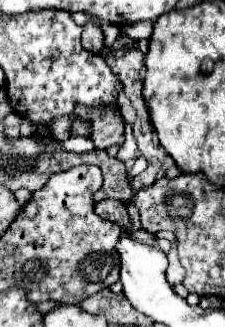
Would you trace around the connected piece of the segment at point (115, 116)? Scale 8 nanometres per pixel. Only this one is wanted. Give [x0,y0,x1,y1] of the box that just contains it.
[76,105,124,149]

